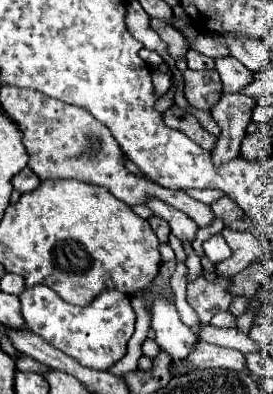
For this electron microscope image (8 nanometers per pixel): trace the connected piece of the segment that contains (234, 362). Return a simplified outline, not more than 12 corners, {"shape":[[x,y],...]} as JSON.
{"shape":[[199,342],[193,370],[247,370],[245,356],[231,348]]}

